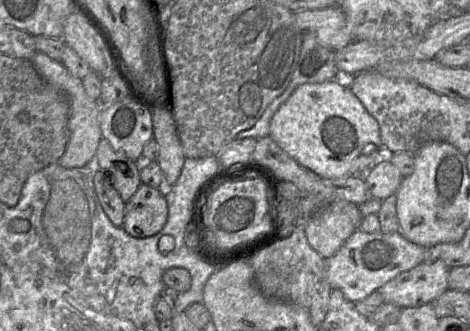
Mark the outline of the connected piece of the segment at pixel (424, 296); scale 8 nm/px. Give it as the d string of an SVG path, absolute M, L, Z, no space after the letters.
M443 261L422 262L399 273L377 291L384 303L403 308L432 304L448 289L450 268Z

